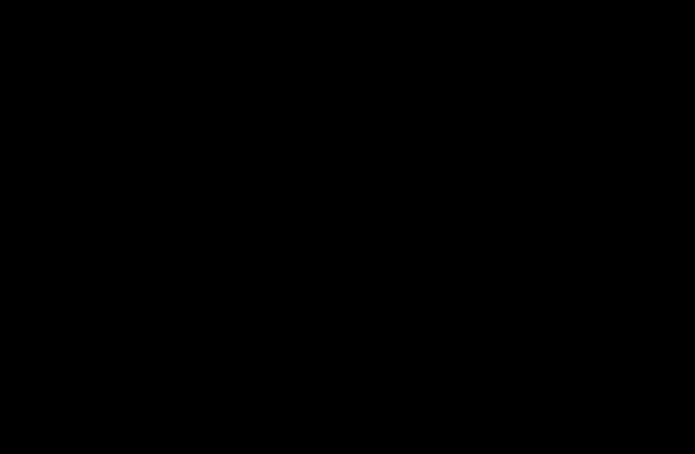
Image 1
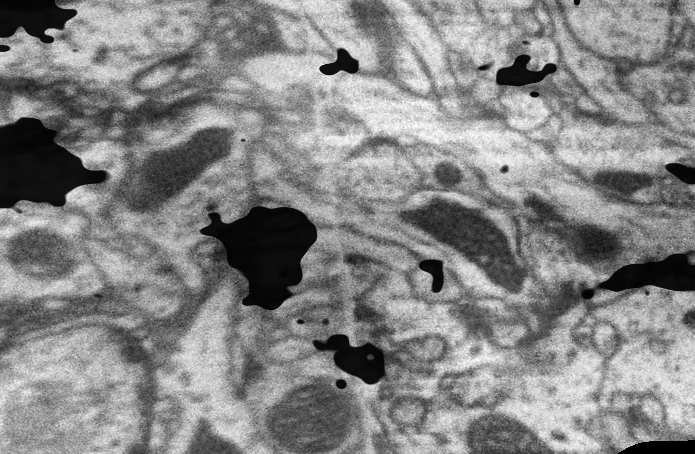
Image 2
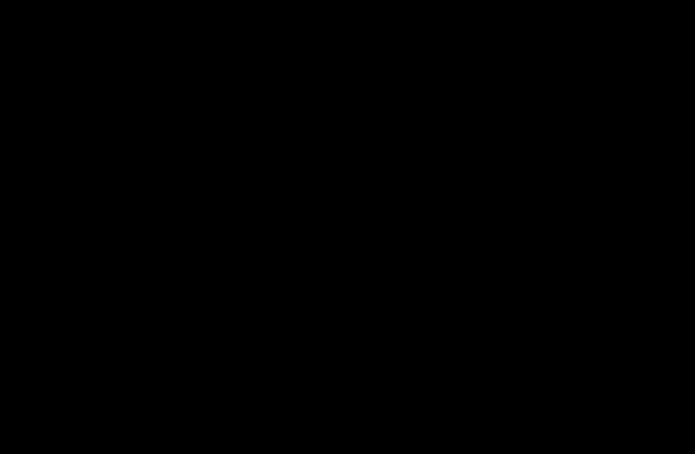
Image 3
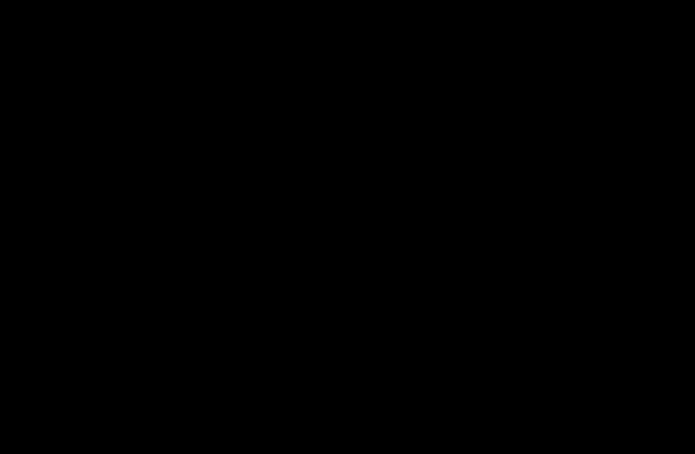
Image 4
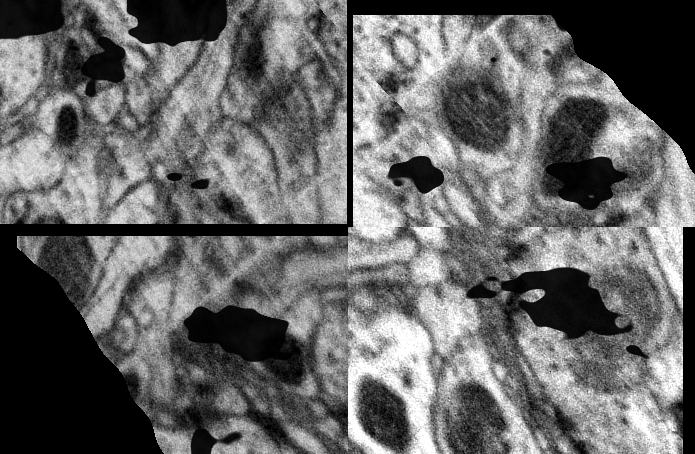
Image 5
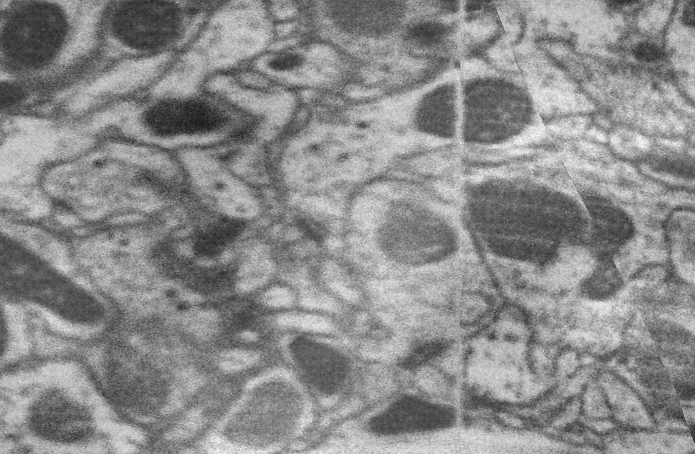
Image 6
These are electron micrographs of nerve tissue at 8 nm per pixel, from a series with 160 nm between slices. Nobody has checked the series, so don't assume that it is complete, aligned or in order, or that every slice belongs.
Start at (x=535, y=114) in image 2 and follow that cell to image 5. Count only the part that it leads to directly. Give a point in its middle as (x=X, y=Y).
(x=106, y=102)

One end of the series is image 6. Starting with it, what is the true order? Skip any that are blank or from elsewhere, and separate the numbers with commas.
6, 5, 2

